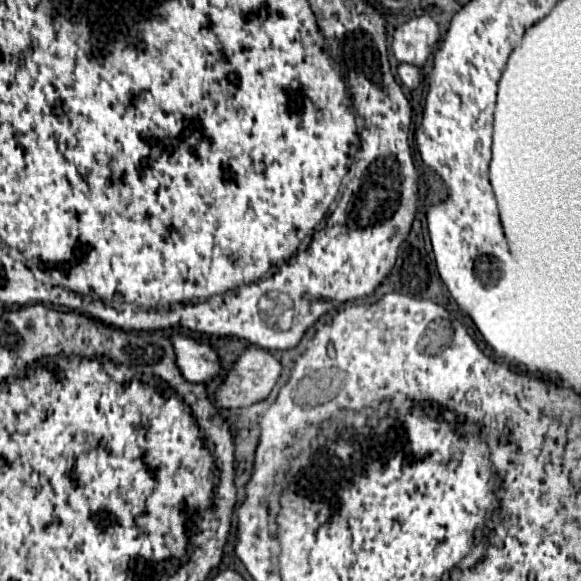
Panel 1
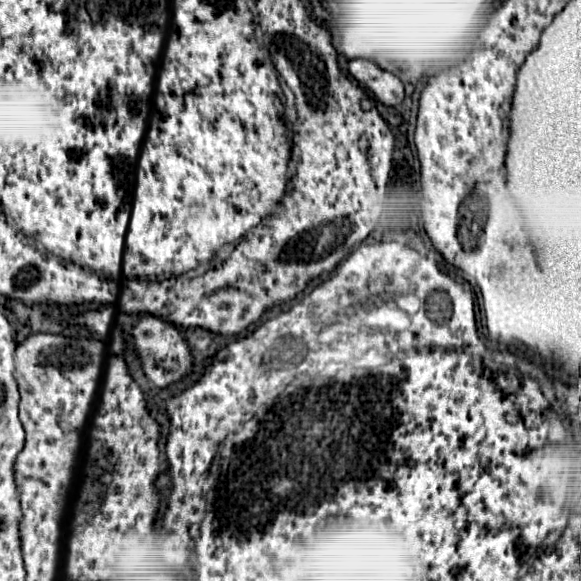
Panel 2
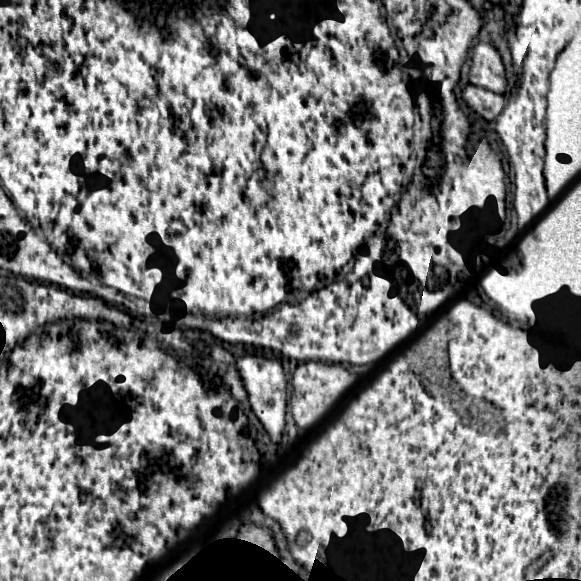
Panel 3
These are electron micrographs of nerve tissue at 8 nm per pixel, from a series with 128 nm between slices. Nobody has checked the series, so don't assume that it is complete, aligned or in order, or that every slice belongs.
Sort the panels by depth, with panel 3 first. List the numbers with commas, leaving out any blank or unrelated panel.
3, 1, 2

